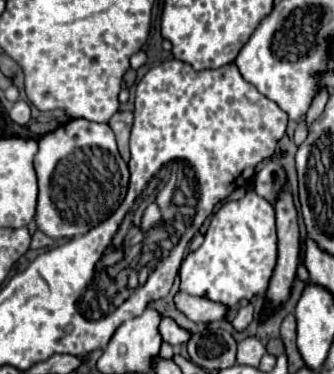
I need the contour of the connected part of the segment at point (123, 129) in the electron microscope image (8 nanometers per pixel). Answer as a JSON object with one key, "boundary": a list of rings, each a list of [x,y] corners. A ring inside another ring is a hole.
{"boundary":[[[117,112],[109,120],[111,130],[117,136],[117,146],[125,162],[129,162],[129,136],[131,136],[131,126],[133,126],[133,114],[131,112]]]}

